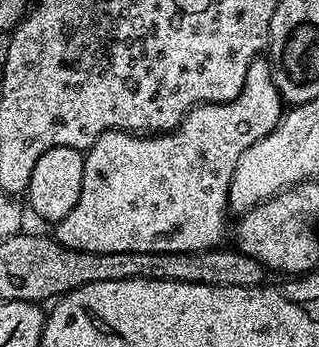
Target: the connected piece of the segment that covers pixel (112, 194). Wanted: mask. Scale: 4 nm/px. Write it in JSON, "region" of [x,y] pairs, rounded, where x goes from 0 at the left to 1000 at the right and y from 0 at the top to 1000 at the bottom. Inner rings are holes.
{"region":[[[806,167],[784,179],[784,202],[771,202],[771,231],[759,248],[759,259],[746,271],[746,282],[734,282],[721,294],[696,294],[693,300],[621,300],[577,331],[577,349],[555,369],[542,369],[533,380],[505,380],[498,386],[429,386],[420,380],[326,380],[285,415],[263,438],[263,499],[257,501],[257,559],[245,559],[245,594],[232,594],[232,605],[219,605],[219,617],[207,617],[207,628],[194,628],[172,648],[176,669],[169,686],[201,715],[229,715],[248,726],[643,726],[652,715],[674,715],[693,700],[690,692],[702,680],[702,622],[715,611],[715,539],[721,536],[721,513],[734,501],[734,478],[746,478],[746,455],[759,455],[759,444],[771,444],[771,432],[784,421],[796,421],[796,409],[809,409],[821,398],[834,398],[834,386],[846,386],[846,375],[859,375],[878,357],[884,331],[884,291],[878,285],[878,262],[859,248],[859,225],[853,222],[853,190],[837,170]]]}

